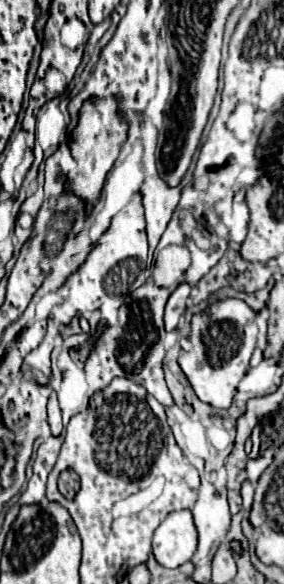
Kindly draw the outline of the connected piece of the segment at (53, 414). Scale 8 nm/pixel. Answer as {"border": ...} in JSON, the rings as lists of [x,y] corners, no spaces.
{"border":[[[55,392],[51,394],[47,408],[49,408],[49,426],[51,426],[51,432],[53,432],[53,436],[59,436],[61,430],[63,430],[63,424],[61,424],[61,410],[59,410],[57,394]]]}

